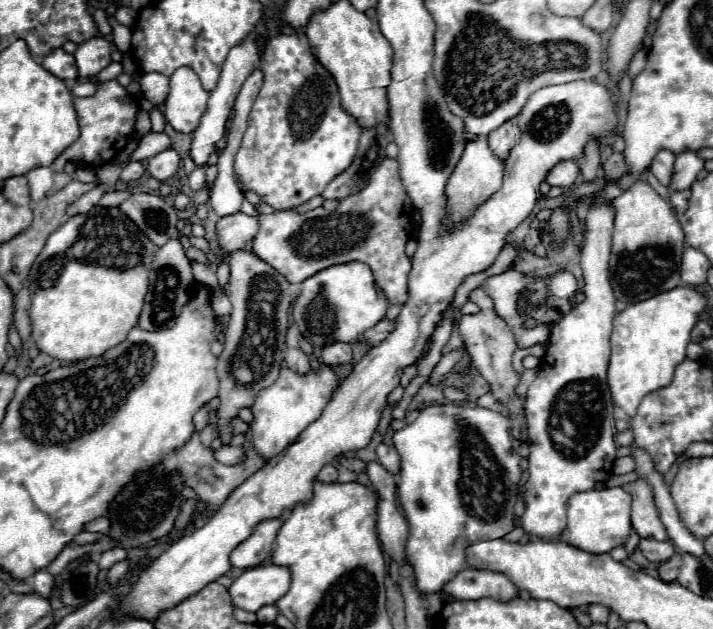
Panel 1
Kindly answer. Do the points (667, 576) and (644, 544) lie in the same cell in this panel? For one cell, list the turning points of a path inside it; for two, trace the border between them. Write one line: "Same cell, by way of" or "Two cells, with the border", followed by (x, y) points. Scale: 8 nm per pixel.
Two cells, with the border (656, 566), (661, 563), (666, 563), (667, 561), (669, 561), (669, 559), (671, 559), (671, 557), (673, 557), (674, 554), (677, 553)

